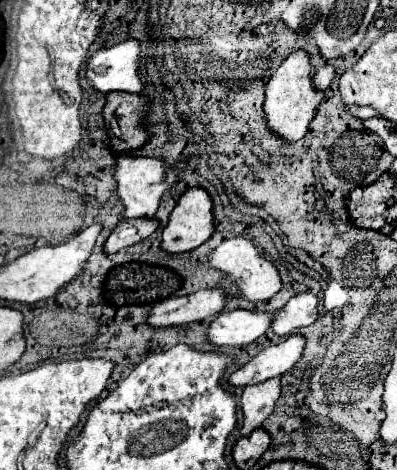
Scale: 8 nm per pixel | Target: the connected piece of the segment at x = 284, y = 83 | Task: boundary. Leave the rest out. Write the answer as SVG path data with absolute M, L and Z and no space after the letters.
M294 50L280 64L280 68L272 74L272 78L266 84L264 114L266 114L268 126L288 142L296 142L306 134L310 122L318 112L320 102L324 100L324 92L314 88L312 76L314 76L314 68L310 64L310 54L306 50Z

